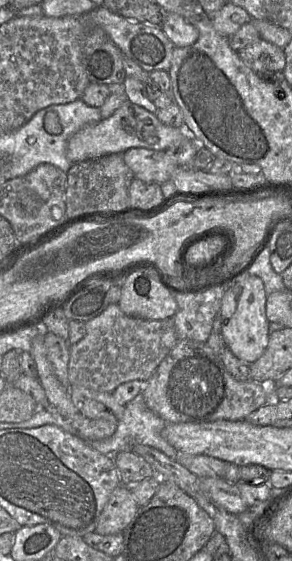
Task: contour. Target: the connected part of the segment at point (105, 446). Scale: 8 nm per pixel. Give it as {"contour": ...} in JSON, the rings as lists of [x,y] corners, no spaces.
{"contour":[[[143,392],[124,407],[123,417],[114,434],[102,440],[85,440],[89,446],[105,455],[132,451],[136,444],[160,450],[175,460],[177,450],[162,436],[167,422],[151,411],[144,400]]]}

